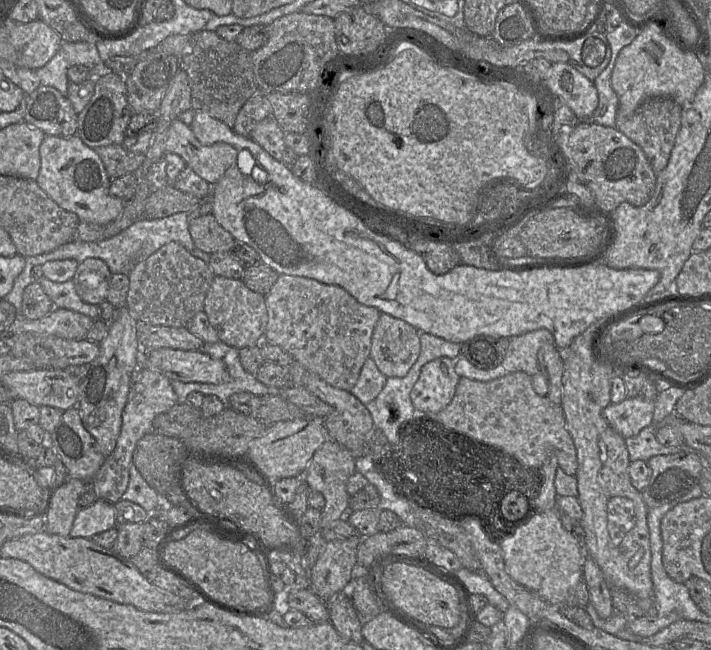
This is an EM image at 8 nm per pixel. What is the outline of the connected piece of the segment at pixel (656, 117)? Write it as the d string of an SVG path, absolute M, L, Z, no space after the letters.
M670 97L645 100L631 116L616 115L616 128L636 143L646 155L653 171L658 174L669 160L676 135L680 129L682 107Z

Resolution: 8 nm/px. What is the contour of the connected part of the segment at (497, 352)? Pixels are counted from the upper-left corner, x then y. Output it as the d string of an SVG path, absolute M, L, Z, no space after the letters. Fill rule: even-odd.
M476 336L461 343L461 356L477 368L489 370L502 363L509 344L508 337Z

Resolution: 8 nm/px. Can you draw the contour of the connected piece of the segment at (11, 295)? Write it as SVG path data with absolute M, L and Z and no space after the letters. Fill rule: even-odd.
M176 213L161 219L138 219L122 232L108 239L92 242L70 242L51 252L25 257L25 266L23 271L15 279L11 291L3 299L14 306L16 316L17 314L21 314L21 303L24 289L35 281L32 277L33 267L42 266L48 261L73 259L78 263L81 263L89 258L97 258L106 263L111 274L128 275L138 263L148 258L162 246L169 242L177 242L189 251L192 256L199 258L208 264L211 254L195 248L189 232L189 220L189 213Z

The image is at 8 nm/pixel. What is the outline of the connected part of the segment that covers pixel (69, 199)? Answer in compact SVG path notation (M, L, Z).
M78 135L44 136L39 156L40 170L35 181L62 209L74 213L80 221L97 225L106 225L121 214L125 202L109 193L111 179L102 160Z

